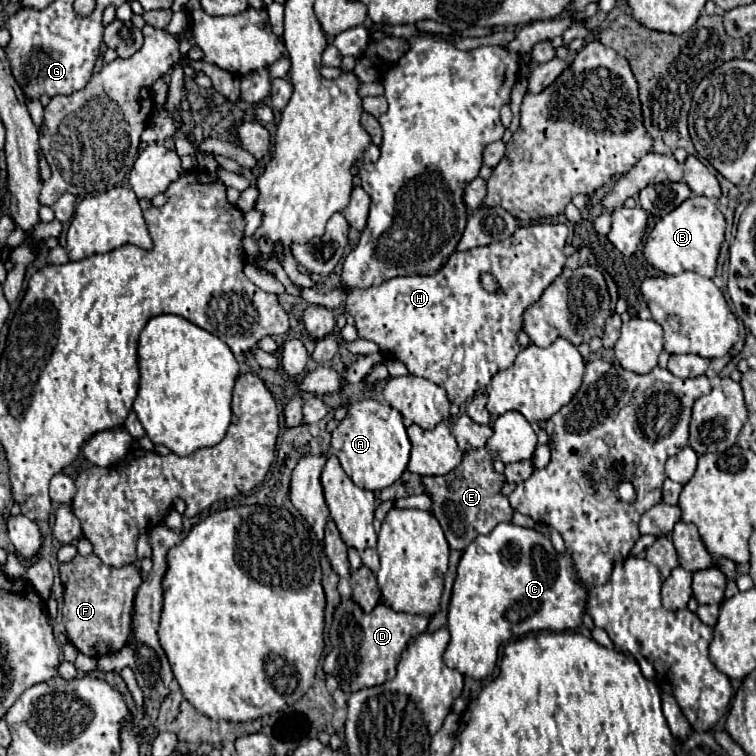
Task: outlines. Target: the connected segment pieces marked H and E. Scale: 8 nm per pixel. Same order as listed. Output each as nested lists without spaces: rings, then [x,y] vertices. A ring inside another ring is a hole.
[[[537,223],[529,227],[519,227],[511,237],[487,247],[475,247],[469,251],[455,251],[449,263],[443,265],[435,275],[427,277],[395,277],[395,281],[385,281],[383,285],[371,289],[355,289],[345,301],[345,309],[353,313],[359,339],[367,339],[379,345],[385,357],[405,363],[411,375],[425,377],[449,395],[455,405],[467,403],[477,389],[485,389],[491,377],[507,369],[517,353],[521,351],[517,343],[517,333],[523,329],[523,313],[529,305],[539,301],[543,291],[553,283],[565,265],[565,223]],[[489,273],[499,283],[497,291],[487,291],[481,285],[481,275]]]
[[[487,449],[465,451],[463,461],[451,473],[441,477],[423,477],[423,485],[433,499],[431,513],[441,523],[451,549],[467,549],[475,537],[487,535],[491,529],[495,529],[495,525],[511,521],[513,517],[507,497],[499,493],[503,475],[495,473],[493,457],[487,453]]]

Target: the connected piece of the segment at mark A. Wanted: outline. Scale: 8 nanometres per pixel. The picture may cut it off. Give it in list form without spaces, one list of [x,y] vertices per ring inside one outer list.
[[[363,399],[349,405],[349,415],[331,433],[329,454],[335,455],[348,477],[363,489],[381,491],[393,485],[407,469],[411,442],[402,415],[393,407]]]

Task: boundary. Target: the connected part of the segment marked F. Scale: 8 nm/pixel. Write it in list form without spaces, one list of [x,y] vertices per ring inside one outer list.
[[[91,553],[87,557],[77,555],[71,563],[59,565],[59,573],[65,583],[61,613],[67,639],[81,653],[91,657],[101,657],[119,651],[129,639],[133,597],[141,585],[139,571],[133,565],[125,565],[121,569],[107,567],[97,555]]]

